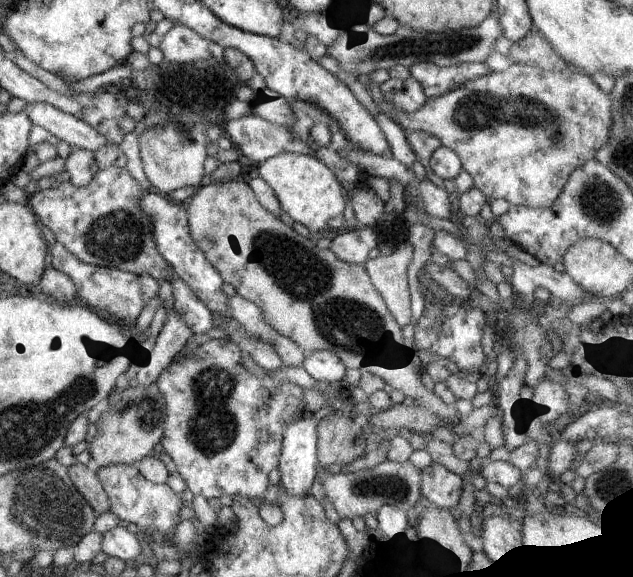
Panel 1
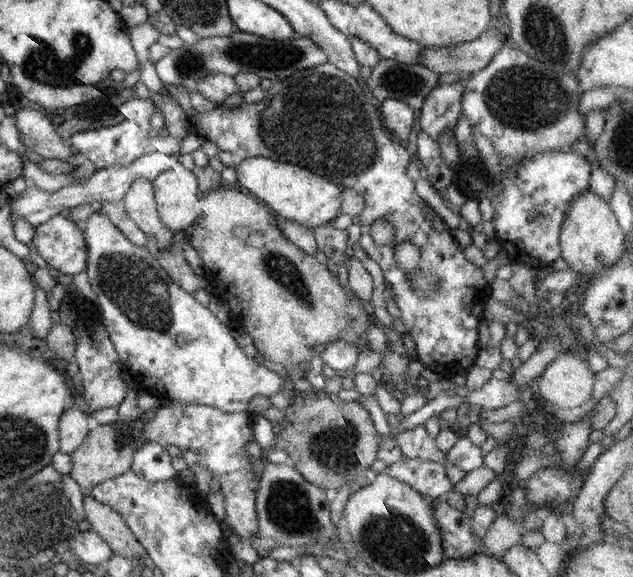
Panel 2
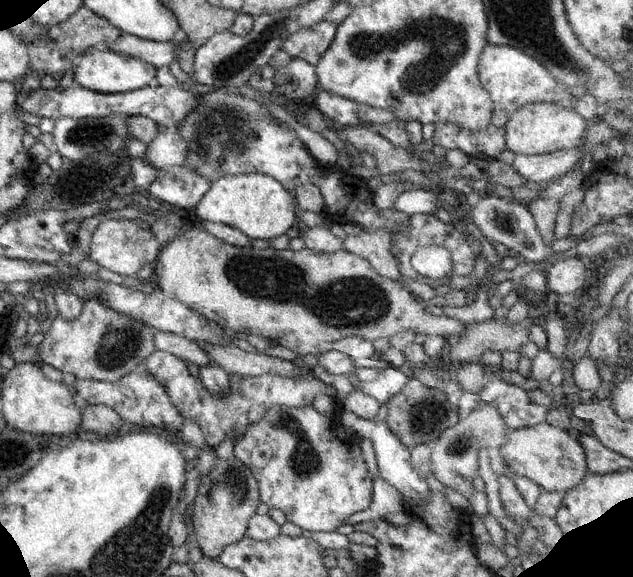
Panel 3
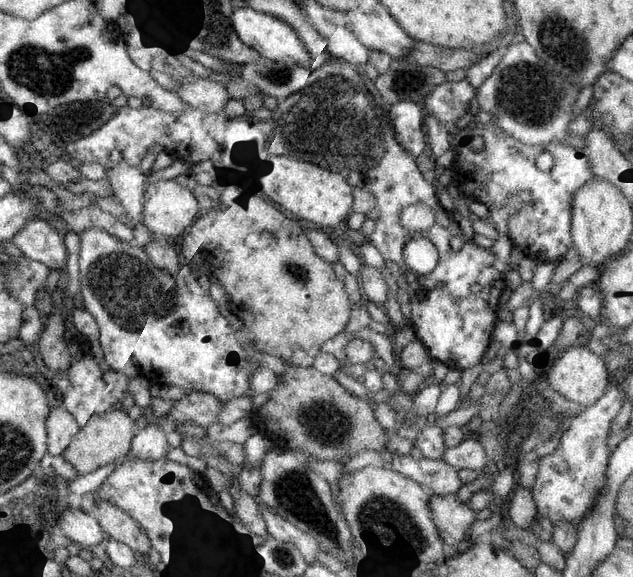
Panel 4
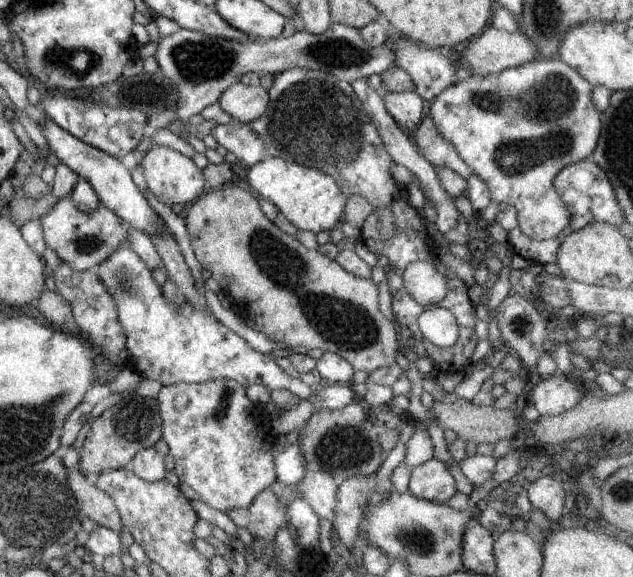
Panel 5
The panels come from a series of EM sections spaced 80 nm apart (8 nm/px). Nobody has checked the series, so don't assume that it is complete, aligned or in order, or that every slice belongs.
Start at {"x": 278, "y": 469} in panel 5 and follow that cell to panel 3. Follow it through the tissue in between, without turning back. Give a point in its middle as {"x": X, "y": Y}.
{"x": 393, "y": 459}

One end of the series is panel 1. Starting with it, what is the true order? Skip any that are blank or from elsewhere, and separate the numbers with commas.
1, 3, 5, 2, 4

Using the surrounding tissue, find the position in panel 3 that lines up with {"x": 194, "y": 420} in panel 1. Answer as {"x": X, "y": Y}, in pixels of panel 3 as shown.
{"x": 279, "y": 465}

